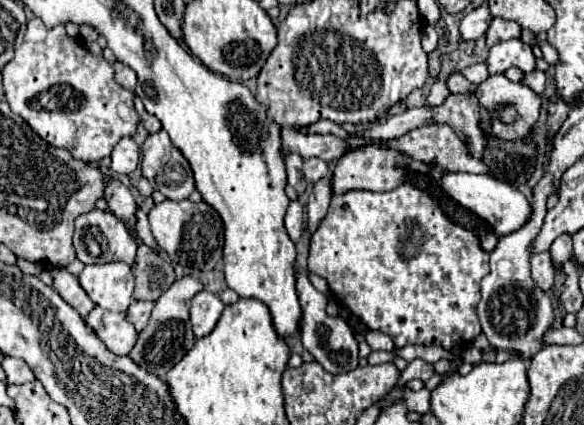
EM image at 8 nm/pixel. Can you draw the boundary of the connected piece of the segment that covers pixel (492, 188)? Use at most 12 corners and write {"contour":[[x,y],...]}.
{"contour":[[443,172],[439,188],[497,236],[521,228],[529,200],[507,182]]}

